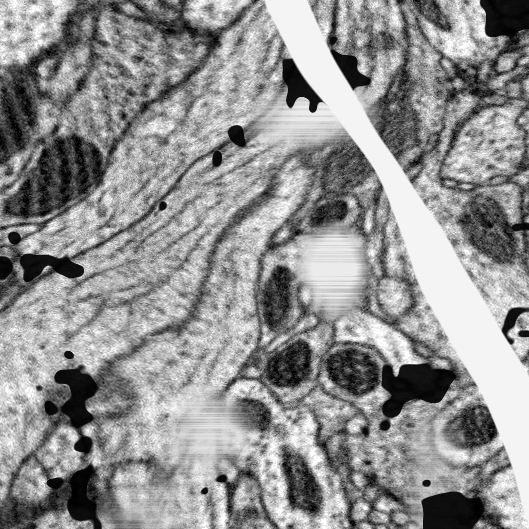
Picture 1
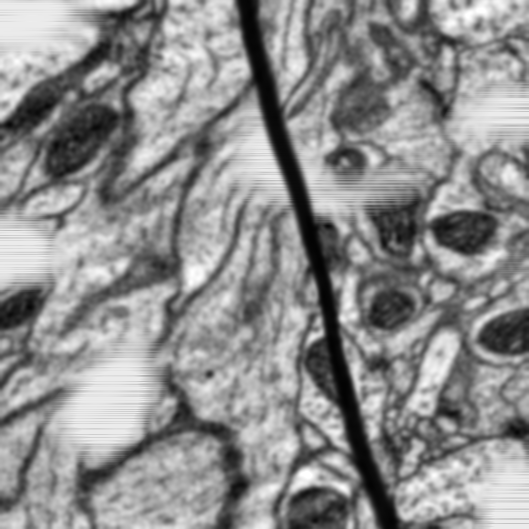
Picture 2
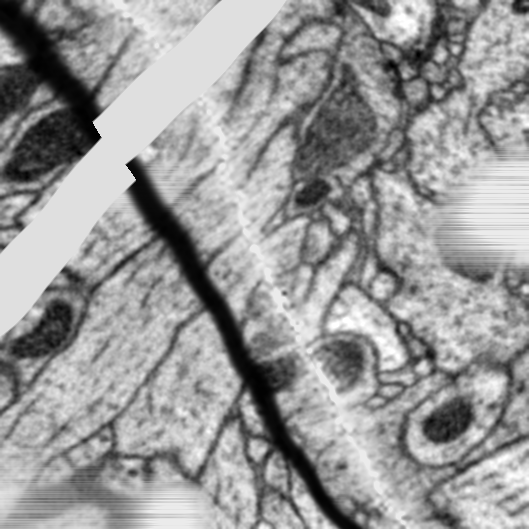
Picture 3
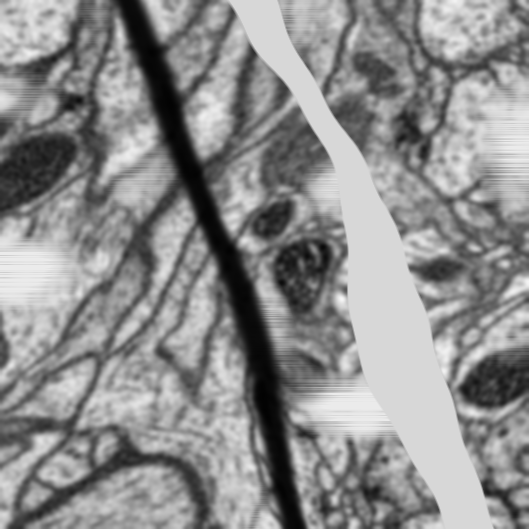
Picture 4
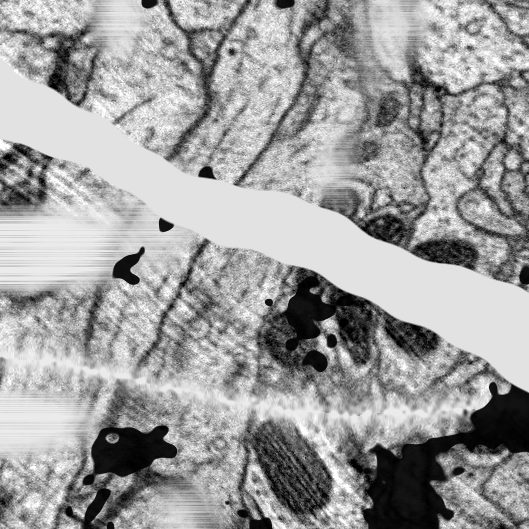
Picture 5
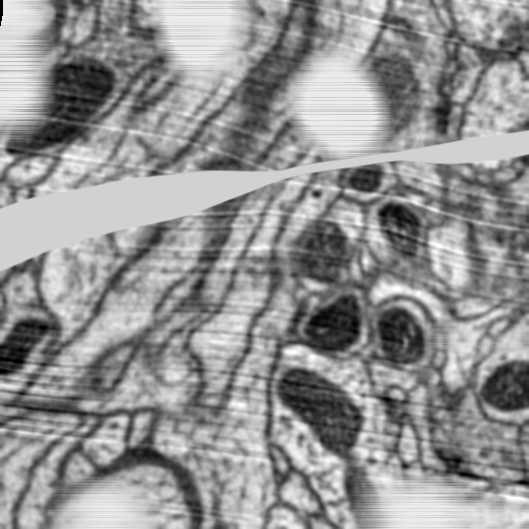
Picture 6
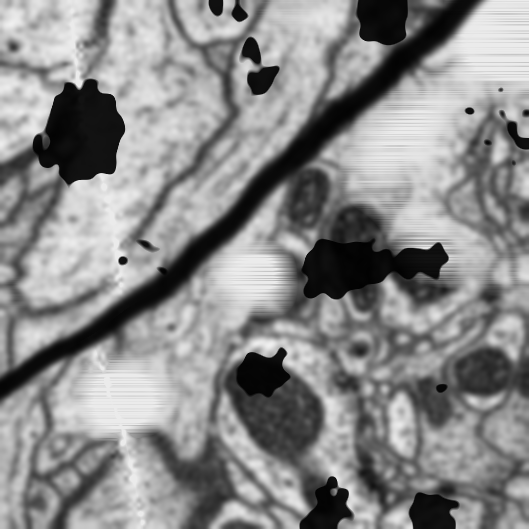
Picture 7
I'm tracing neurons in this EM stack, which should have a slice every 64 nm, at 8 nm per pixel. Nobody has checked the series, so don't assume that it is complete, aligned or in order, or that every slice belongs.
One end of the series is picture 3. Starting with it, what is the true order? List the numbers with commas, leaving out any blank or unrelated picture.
3, 1, 6, 4, 2, 5, 7

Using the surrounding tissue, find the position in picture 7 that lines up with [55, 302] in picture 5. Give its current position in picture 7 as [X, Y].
[81, 300]

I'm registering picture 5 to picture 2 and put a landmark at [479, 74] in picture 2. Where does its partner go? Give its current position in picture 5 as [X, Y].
[460, 118]

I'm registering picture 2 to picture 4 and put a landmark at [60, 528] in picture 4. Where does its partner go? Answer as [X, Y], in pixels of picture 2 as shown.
[114, 483]

